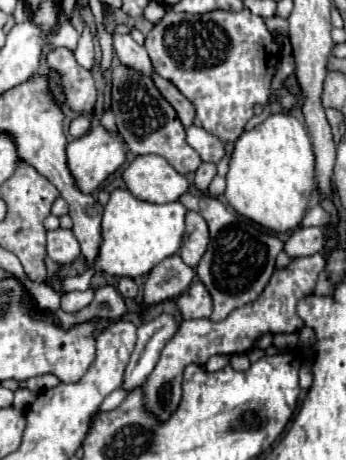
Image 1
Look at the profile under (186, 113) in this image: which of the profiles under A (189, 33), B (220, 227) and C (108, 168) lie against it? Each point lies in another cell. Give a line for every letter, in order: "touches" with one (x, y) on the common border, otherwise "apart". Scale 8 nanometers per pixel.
A: touches (179, 92)
B: apart
C: apart

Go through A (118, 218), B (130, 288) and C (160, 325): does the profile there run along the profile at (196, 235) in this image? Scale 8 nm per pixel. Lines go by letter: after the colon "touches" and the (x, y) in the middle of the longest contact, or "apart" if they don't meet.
A: touches (183, 232)
B: apart
C: apart

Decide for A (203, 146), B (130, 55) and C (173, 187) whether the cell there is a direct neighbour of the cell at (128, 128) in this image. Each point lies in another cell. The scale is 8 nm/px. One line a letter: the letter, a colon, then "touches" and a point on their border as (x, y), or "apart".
A: touches (192, 146)
B: touches (134, 70)
C: touches (165, 160)

